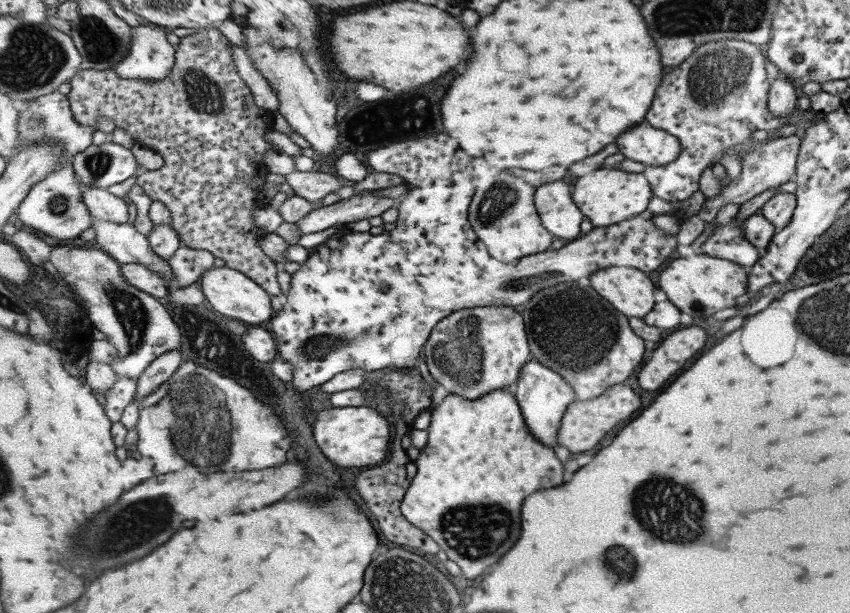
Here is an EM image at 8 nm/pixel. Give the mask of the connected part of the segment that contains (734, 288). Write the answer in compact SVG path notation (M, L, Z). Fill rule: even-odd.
M679 245L677 251L680 257L669 260L669 264L659 270L657 286L681 312L701 318L705 314L733 306L733 300L745 292L745 270L741 266L696 254L690 245Z

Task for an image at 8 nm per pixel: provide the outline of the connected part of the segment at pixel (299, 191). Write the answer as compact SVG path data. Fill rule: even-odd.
M293 171L284 176L286 182L292 187L295 194L310 200L315 204L315 209L321 208L321 198L341 188L337 177L317 171Z

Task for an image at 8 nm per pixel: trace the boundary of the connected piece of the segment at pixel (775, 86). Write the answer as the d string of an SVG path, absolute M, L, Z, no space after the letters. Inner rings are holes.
M777 75L769 84L766 98L766 109L773 116L787 117L797 106L797 91L793 82L786 75Z

